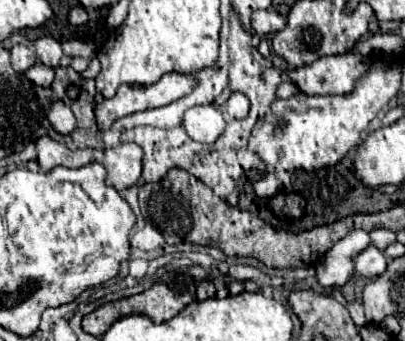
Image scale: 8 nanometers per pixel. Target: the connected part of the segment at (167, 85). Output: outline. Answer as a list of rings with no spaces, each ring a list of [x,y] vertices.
[[[167,73],[153,85],[121,85],[113,99],[105,99],[95,107],[97,125],[107,131],[119,117],[169,105],[193,89],[193,75]]]

